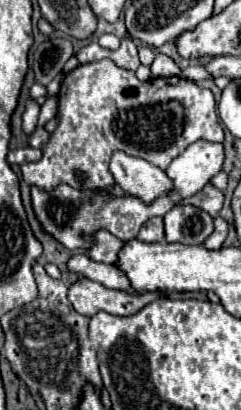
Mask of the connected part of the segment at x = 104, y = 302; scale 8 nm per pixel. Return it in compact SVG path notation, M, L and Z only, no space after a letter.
M87 278L77 280L69 288L69 302L73 310L85 316L93 316L101 310L115 316L131 316L131 314L137 314L143 306L147 306L147 302L153 302L155 298L163 298L163 296L165 294L161 290L143 292L143 294L111 290Z

